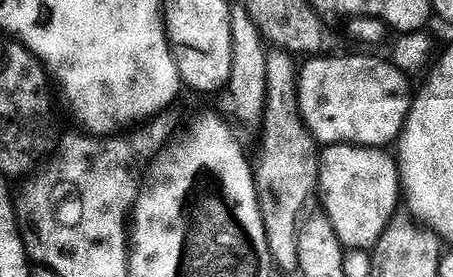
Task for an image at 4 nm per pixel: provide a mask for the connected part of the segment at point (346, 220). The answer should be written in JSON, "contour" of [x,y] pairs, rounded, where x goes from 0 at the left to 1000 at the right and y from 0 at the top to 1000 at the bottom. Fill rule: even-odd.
{"contour":[[[717,523],[704,560],[704,697],[715,697],[713,769],[733,801],[733,830],[759,895],[812,903],[876,783],[887,646],[876,574],[819,527]]]}

